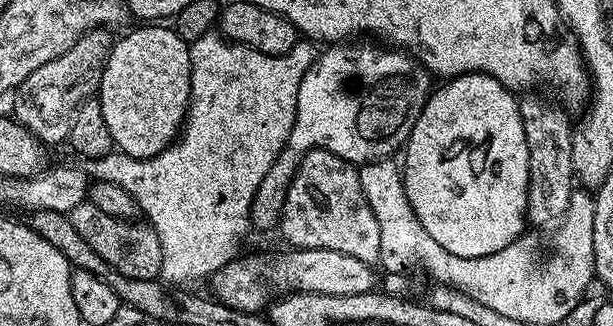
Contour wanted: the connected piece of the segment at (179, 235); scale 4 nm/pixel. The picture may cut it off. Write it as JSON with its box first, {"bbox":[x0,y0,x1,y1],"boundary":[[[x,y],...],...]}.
{"bbox":[91,31,318,286],"boundary":[[[216,31],[208,32],[203,38],[192,41],[189,44],[189,57],[191,58],[191,98],[189,99],[189,111],[186,115],[184,125],[179,133],[179,138],[174,140],[168,148],[164,148],[159,154],[155,154],[150,160],[136,160],[127,155],[126,152],[114,150],[107,153],[106,156],[99,160],[92,161],[91,176],[93,180],[106,180],[107,182],[115,182],[115,186],[123,186],[123,190],[127,190],[127,194],[131,194],[131,198],[135,198],[138,209],[145,212],[144,219],[149,227],[157,231],[159,238],[159,246],[163,250],[163,258],[161,259],[160,279],[166,285],[170,286],[189,286],[192,280],[201,280],[212,277],[223,266],[227,266],[242,251],[241,239],[245,236],[245,231],[250,231],[251,202],[255,198],[255,190],[259,190],[259,182],[263,182],[263,174],[267,174],[267,170],[271,170],[271,166],[275,162],[275,158],[285,148],[285,143],[289,141],[291,134],[291,126],[295,122],[295,114],[297,113],[297,95],[299,94],[299,86],[303,82],[303,78],[307,74],[307,70],[317,59],[318,49],[313,49],[314,45],[309,42],[298,42],[286,56],[272,56],[271,54],[263,54],[254,48],[248,48],[242,44],[234,44],[232,40],[225,39],[224,36]]]}

